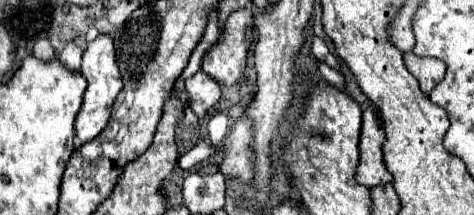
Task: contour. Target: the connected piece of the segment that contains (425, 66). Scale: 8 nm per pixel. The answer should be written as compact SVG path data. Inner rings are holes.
M405 52L403 60L405 60L405 68L419 80L421 90L425 94L429 94L445 76L445 64L441 60L421 58L421 56L415 56L413 52Z

